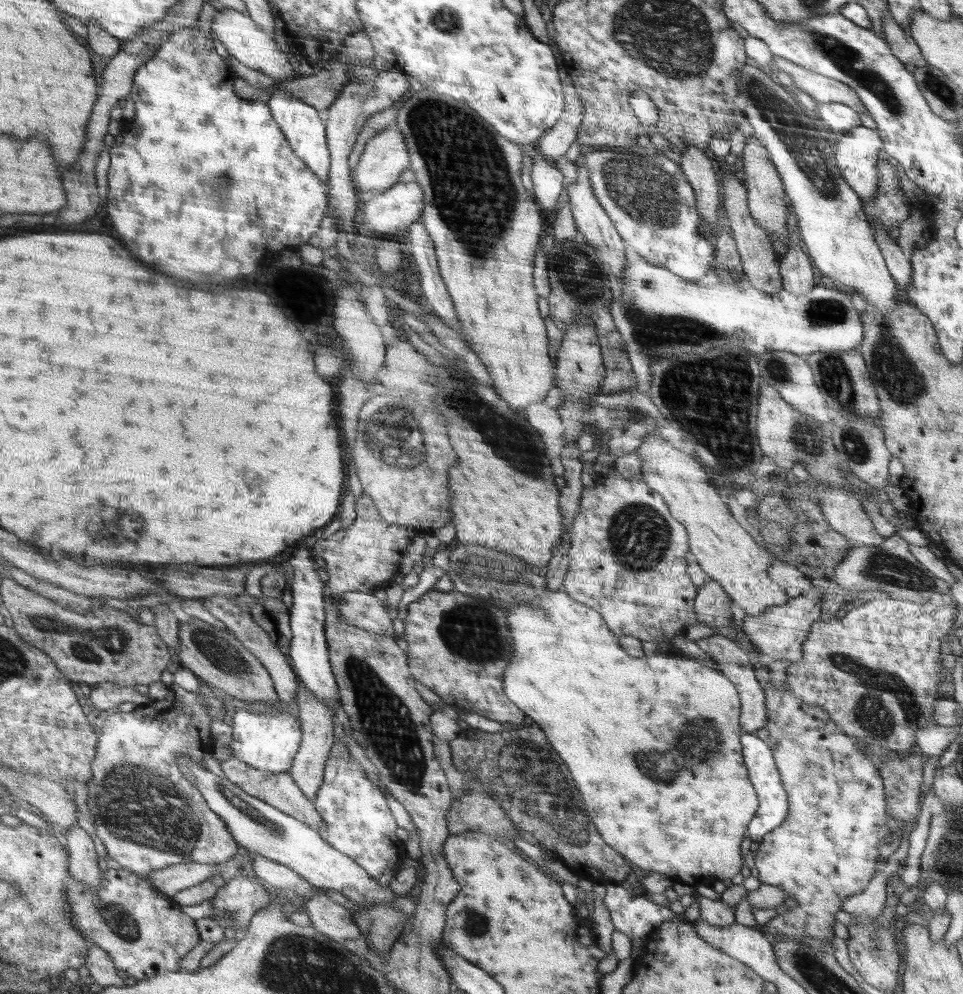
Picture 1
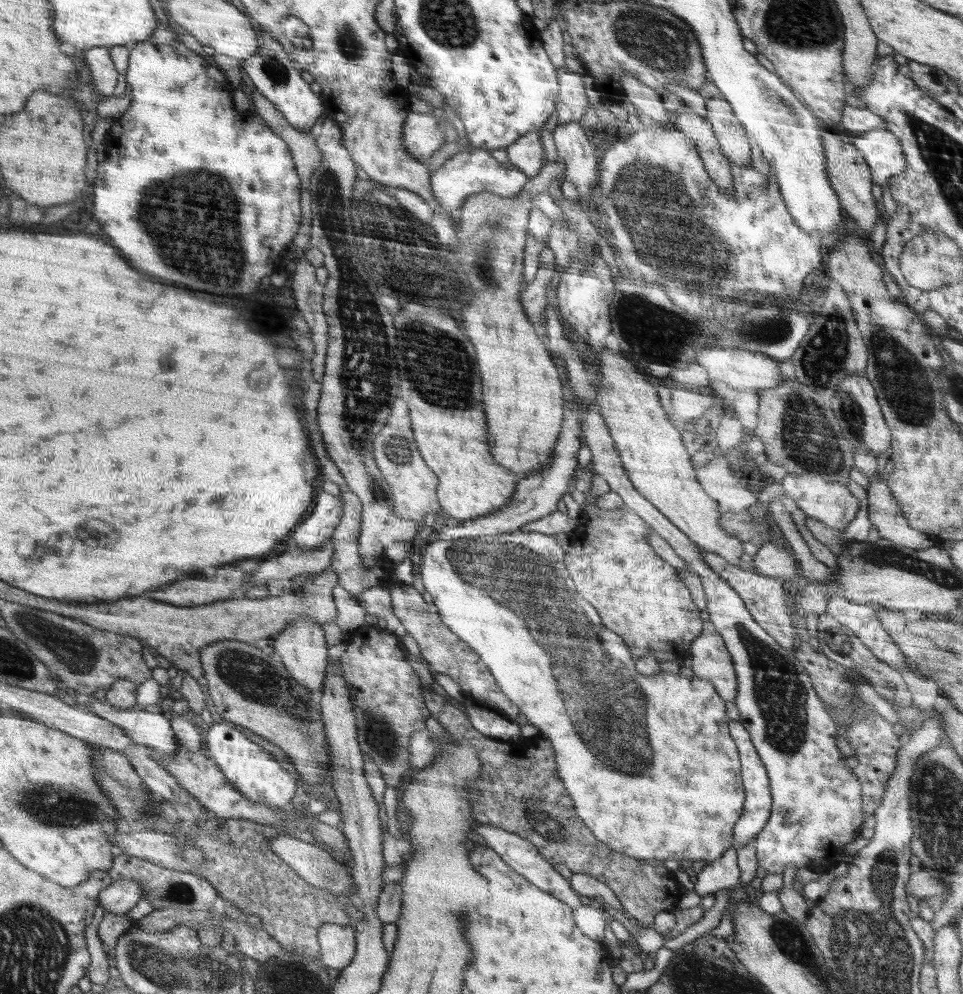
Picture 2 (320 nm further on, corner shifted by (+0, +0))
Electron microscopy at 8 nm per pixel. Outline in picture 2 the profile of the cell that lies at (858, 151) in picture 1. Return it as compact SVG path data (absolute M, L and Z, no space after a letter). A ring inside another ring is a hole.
M876 128L848 139L863 154L873 174L873 182L879 184L882 190L886 187L888 178L902 174L907 168L900 138L887 128Z

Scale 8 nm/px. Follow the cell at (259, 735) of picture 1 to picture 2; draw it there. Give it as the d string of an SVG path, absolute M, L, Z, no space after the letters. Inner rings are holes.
M230 722L214 723L206 734L203 751L219 764L227 781L248 800L258 802L261 807L284 807L284 804L294 798L294 777L282 768L273 756L256 746L252 740L248 740L240 730L236 730L236 726Z

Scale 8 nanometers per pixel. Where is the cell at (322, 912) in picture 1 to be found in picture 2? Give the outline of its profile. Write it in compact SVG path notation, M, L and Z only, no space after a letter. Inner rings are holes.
M324 924L320 928L319 946L322 964L341 972L355 955L354 926Z

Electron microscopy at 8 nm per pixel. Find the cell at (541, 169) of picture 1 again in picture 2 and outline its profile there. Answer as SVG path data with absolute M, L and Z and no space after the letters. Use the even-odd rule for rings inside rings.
M534 131L520 137L514 144L505 148L512 166L534 178L542 172L546 163L542 140L539 132Z

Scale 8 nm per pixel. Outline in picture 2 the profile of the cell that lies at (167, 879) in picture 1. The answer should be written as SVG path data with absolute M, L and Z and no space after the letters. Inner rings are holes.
M119 878L100 892L98 902L105 912L114 914L127 914L141 899L143 892L135 880Z

